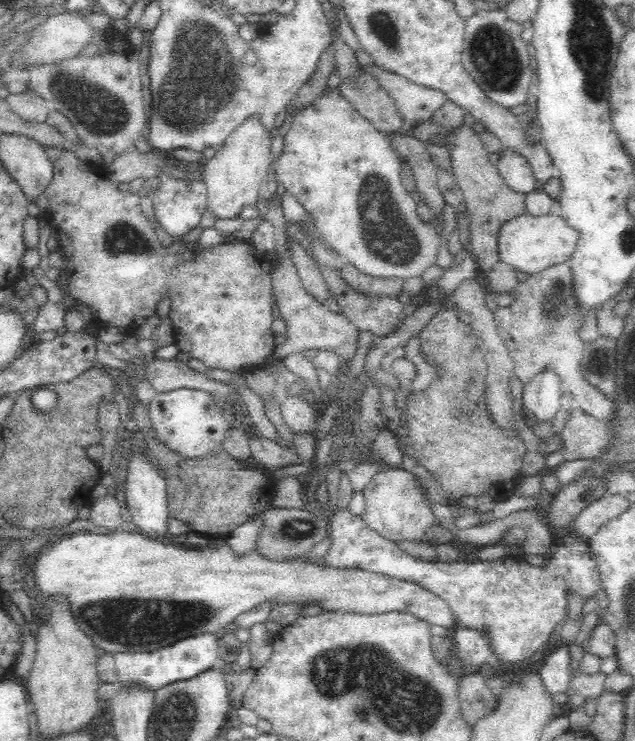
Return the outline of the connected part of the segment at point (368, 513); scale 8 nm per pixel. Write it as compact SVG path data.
M402 468L387 469L374 474L363 488L365 511L361 515L365 524L386 539L421 539L425 530L434 523L428 499L424 499L416 489L415 477Z

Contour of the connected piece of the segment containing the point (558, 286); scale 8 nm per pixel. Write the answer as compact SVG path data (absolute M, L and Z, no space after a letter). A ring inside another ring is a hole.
M570 260L547 266L535 273L527 273L524 279L520 279L516 283L510 294L514 296L514 301L509 306L498 307L498 311L494 311L493 314L497 335L512 359L512 372L524 383L540 374L548 372L553 374L560 384L561 395L572 395L572 404L575 407L584 409L587 414L591 414L599 420L607 421L612 416L613 400L602 395L580 372L580 362L584 354L584 346L586 346L580 336L580 330L586 324L588 310L591 308L576 295L574 273L572 273Z

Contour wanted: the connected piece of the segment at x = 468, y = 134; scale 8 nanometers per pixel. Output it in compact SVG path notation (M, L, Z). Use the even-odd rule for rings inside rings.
M465 124L450 138L454 143L452 150L453 178L464 193L467 212L470 218L471 254L479 266L479 277L485 278L487 270L499 259L500 230L515 216L528 213L528 196L510 188L500 176L499 170L487 157L487 151L479 134Z

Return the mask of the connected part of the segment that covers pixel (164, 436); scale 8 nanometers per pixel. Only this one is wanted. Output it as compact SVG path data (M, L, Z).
M178 388L158 394L150 404L150 418L159 438L173 450L188 456L206 454L208 450L222 450L227 446L227 431L232 428L216 409L206 392L192 388Z

